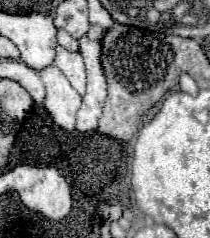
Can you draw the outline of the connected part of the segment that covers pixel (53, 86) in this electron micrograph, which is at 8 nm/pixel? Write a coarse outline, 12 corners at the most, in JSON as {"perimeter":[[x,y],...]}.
{"perimeter":[[40,71],[44,109],[64,131],[74,131],[82,97],[64,73]]}

